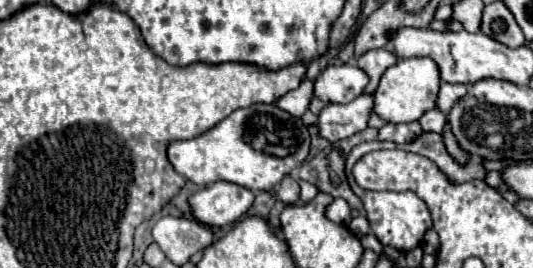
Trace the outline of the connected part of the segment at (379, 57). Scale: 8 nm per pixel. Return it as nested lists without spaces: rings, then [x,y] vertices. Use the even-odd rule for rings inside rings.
[[[374,49],[374,51],[368,51],[368,53],[364,53],[364,55],[356,61],[356,65],[358,65],[358,67],[368,75],[368,79],[370,79],[368,85],[366,85],[366,89],[364,89],[366,95],[372,95],[372,93],[376,91],[380,77],[382,77],[384,71],[386,71],[388,67],[392,67],[396,61],[398,61],[398,59],[394,57],[394,53],[392,53],[390,49]]]

